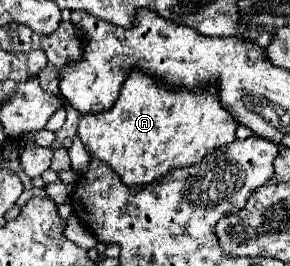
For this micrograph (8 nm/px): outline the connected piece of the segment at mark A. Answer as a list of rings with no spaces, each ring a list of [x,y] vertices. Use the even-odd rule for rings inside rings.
[[[137,70],[123,82],[113,108],[99,114],[85,114],[77,126],[85,150],[113,168],[123,184],[131,188],[161,180],[175,168],[197,164],[215,152],[215,148],[237,140],[235,130],[237,122],[221,108],[215,88],[203,92],[167,90],[155,84],[155,78]]]

